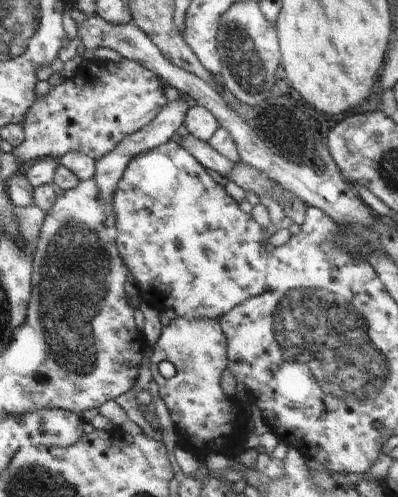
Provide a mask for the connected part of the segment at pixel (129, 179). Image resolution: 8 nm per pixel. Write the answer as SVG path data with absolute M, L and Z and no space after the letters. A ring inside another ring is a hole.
M169 140L127 162L121 182L113 192L113 214L117 228L117 252L139 284L139 300L163 312L173 308L179 318L217 320L221 314L239 306L243 300L265 290L265 246L259 242L261 226L237 208L223 186L215 184L203 166L175 140Z

